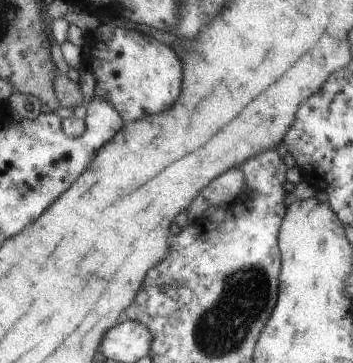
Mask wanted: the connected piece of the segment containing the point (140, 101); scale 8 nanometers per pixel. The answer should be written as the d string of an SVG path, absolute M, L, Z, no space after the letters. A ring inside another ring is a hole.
M100 23L85 32L81 47L85 67L93 72L94 95L109 102L122 121L132 122L157 111L165 111L181 89L182 65L168 45L137 30Z

